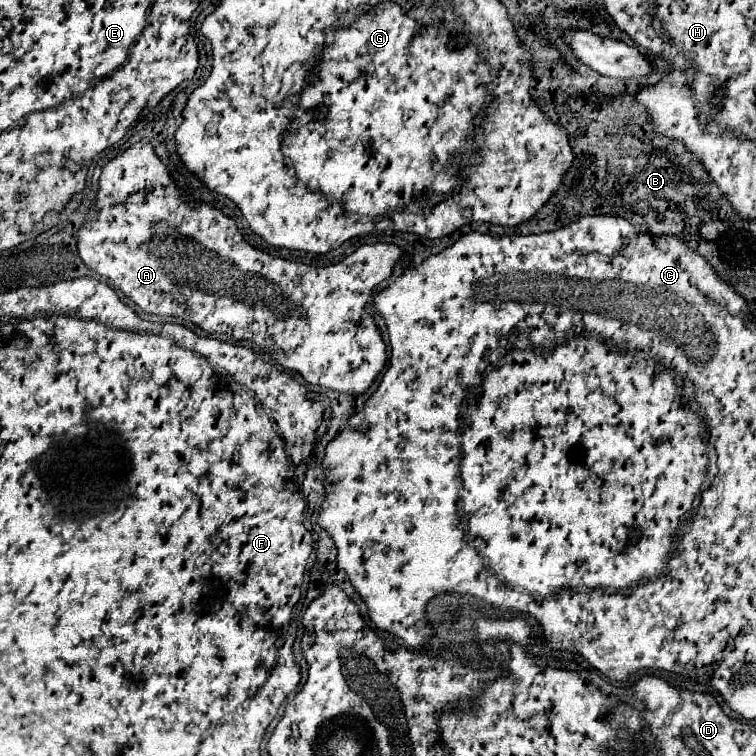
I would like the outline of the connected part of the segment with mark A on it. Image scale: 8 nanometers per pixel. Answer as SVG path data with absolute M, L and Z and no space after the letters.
M140 141L140 143L132 145L130 149L120 153L116 159L112 159L108 165L104 165L102 175L100 175L100 191L98 191L96 205L88 213L88 221L78 231L78 253L90 269L98 269L100 277L108 279L116 289L120 289L128 299L132 299L132 303L136 303L142 311L152 313L152 315L160 315L160 317L178 317L178 319L194 323L196 327L202 327L208 333L226 333L226 335L230 335L238 341L254 343L254 345L262 347L264 351L268 351L276 359L276 363L284 365L286 369L292 369L292 371L300 373L306 383L322 385L322 387L328 387L332 391L340 391L340 393L362 395L372 385L372 381L378 377L378 373L384 369L384 363L386 363L386 357L388 357L386 355L386 345L380 337L380 331L378 331L374 319L370 317L368 305L370 305L374 287L390 277L394 263L400 259L400 255L402 255L400 247L396 247L392 243L362 245L352 255L348 255L344 261L340 261L336 265L328 265L328 267L310 267L310 265L302 265L302 263L286 261L282 257L268 255L268 253L248 245L244 241L244 237L240 235L240 231L236 229L234 221L230 217L226 217L224 213L220 213L218 209L214 209L206 203L188 203L188 201L184 201L182 191L174 185L168 169L156 157L154 147L148 141Z

